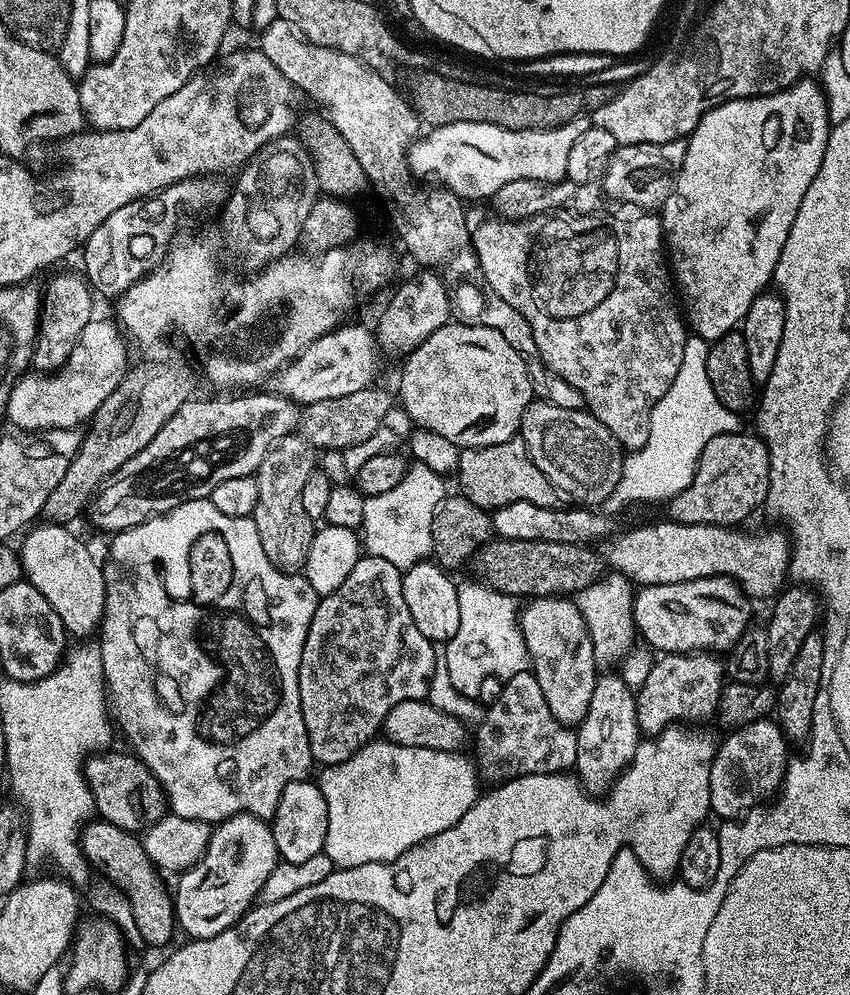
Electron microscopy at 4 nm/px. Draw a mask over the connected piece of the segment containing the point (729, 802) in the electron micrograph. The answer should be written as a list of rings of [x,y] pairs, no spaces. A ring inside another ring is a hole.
[[[772,718],[755,720],[727,734],[725,740],[719,741],[710,766],[710,806],[715,815],[725,816],[725,821],[732,822],[779,793],[790,759],[787,752],[790,744]]]

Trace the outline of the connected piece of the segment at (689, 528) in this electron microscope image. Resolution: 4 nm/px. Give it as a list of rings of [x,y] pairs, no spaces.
[[[671,518],[663,519],[658,524],[646,524],[630,532],[617,531],[611,538],[605,539],[602,555],[607,567],[636,586],[727,576],[736,581],[749,598],[772,598],[785,587],[789,579],[788,563],[792,561],[792,546],[787,531],[776,527],[769,532],[740,532],[744,530],[736,526],[680,524]]]

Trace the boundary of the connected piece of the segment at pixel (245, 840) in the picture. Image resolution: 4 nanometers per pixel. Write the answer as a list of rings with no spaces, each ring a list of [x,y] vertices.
[[[243,812],[228,820],[219,821],[203,858],[187,872],[179,873],[177,880],[180,881],[177,882],[176,888],[174,884],[176,922],[179,931],[185,932],[185,937],[205,940],[214,938],[214,934],[222,934],[222,930],[233,927],[247,914],[248,909],[259,901],[262,886],[266,886],[266,878],[270,878],[270,870],[274,870],[279,860],[280,855],[276,849],[274,834],[267,819]]]

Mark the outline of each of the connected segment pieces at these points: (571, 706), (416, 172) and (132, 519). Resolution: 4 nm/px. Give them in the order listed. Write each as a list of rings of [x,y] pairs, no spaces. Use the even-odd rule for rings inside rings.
[[[537,596],[529,599],[519,613],[520,633],[526,642],[527,663],[538,678],[546,706],[558,722],[577,726],[586,717],[590,698],[598,677],[594,642],[590,638],[588,621],[582,618],[575,599],[563,596]]]
[[[587,115],[574,118],[557,128],[538,130],[506,130],[497,124],[479,124],[478,122],[454,122],[446,126],[438,126],[425,131],[412,145],[408,147],[408,165],[413,176],[433,176],[437,185],[460,197],[461,201],[487,201],[506,182],[518,182],[518,178],[527,180],[543,180],[545,182],[559,182],[566,177],[566,162],[570,159],[570,150],[574,142],[578,142],[581,134],[586,134],[590,126]]]
[[[252,390],[247,394],[232,394],[229,400],[199,400],[193,398],[180,407],[178,414],[154,434],[146,450],[138,450],[96,493],[91,505],[92,520],[107,534],[124,532],[146,522],[151,516],[160,516],[177,508],[182,502],[211,497],[218,482],[226,478],[251,476],[260,467],[262,458],[284,436],[293,435],[300,423],[301,409],[293,400],[278,396],[271,390]]]

